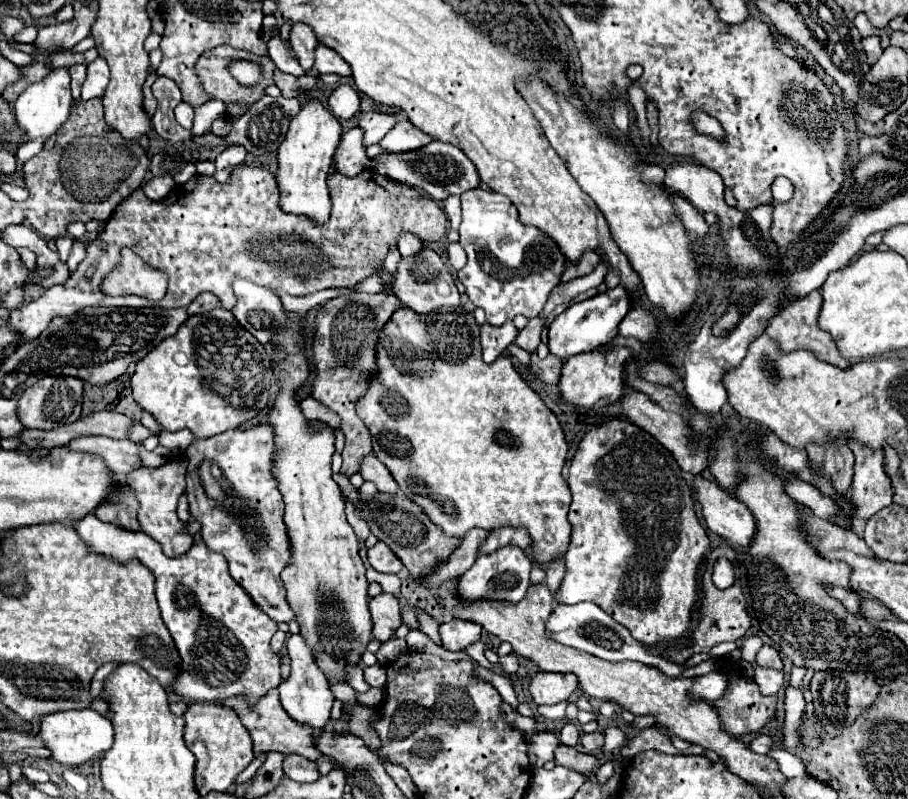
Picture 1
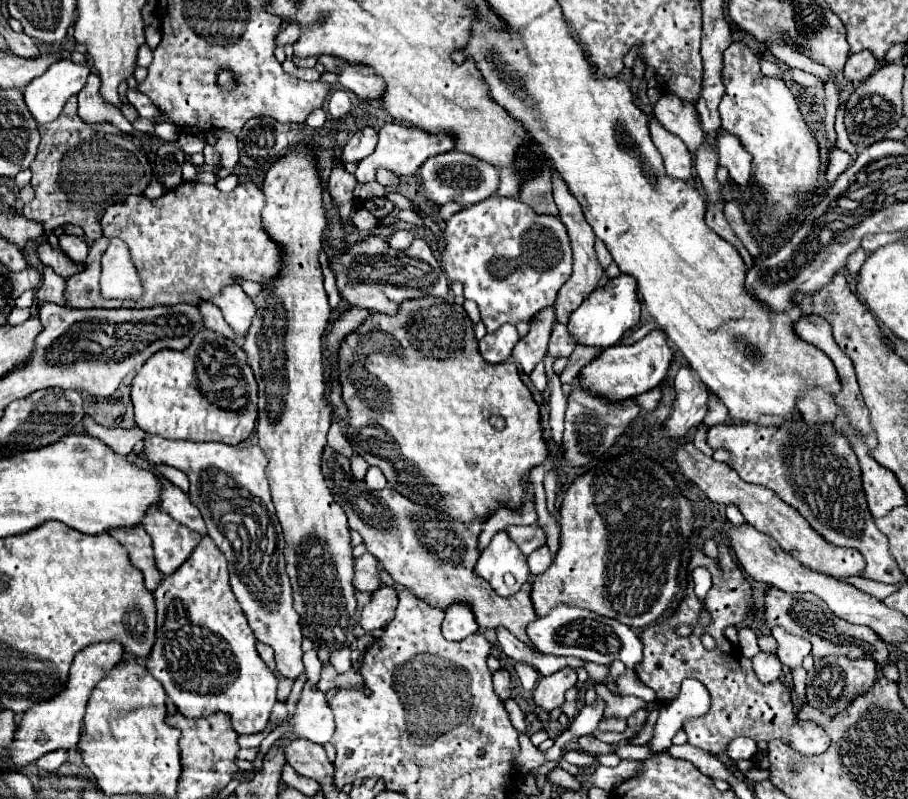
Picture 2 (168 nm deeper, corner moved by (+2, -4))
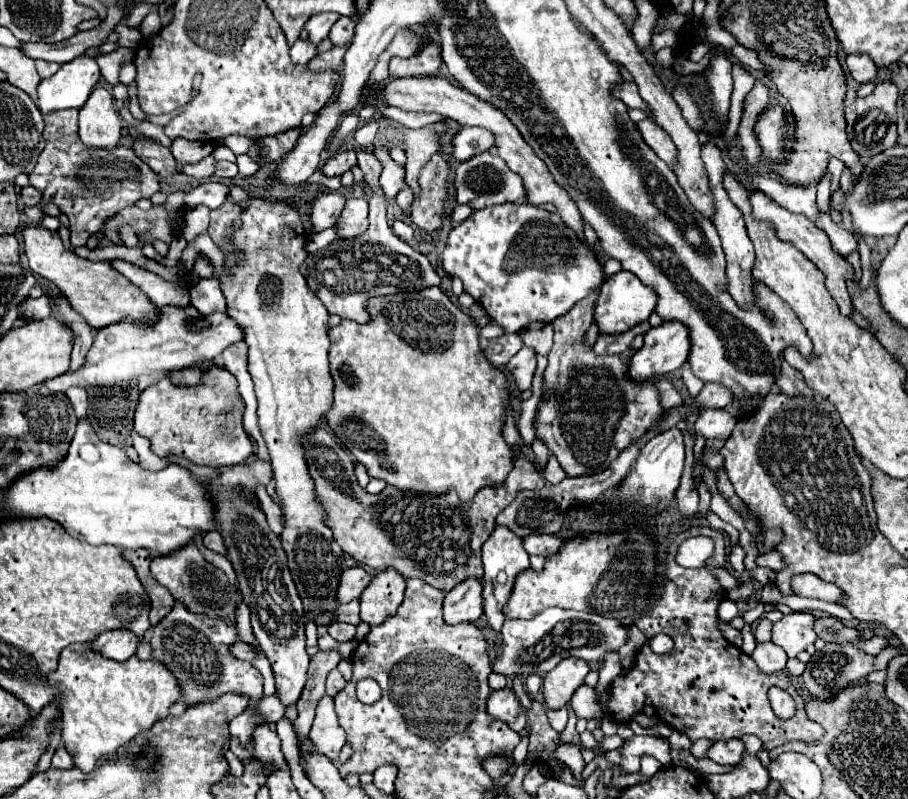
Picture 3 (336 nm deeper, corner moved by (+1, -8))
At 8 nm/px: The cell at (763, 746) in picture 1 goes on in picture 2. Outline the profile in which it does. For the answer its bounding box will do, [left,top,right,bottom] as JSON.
[726,737,758,761]

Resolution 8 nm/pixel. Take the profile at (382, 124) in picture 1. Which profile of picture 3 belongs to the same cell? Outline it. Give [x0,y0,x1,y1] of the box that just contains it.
[321,149,357,177]

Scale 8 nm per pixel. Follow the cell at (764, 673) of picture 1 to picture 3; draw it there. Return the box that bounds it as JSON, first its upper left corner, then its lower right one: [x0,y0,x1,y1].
[751,641,787,673]

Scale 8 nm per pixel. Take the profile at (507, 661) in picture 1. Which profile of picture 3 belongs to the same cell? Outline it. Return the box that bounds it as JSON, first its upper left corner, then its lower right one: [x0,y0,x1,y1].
[487,689,527,731]

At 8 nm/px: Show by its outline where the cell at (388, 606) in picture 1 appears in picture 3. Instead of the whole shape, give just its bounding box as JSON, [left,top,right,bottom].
[361,569,405,625]

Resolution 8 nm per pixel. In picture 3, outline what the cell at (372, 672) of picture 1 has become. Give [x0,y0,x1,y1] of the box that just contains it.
[327,669,345,697]

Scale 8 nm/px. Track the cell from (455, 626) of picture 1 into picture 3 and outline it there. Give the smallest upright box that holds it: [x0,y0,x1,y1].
[443,577,483,625]

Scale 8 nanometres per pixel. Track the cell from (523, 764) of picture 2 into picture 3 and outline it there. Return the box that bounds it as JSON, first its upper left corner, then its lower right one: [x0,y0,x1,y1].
[481,755,507,779]

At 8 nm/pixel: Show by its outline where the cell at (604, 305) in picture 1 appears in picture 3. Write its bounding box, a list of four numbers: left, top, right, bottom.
[595,271,657,333]

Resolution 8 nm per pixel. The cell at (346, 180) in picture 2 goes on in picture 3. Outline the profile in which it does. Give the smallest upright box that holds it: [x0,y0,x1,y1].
[309,193,345,233]

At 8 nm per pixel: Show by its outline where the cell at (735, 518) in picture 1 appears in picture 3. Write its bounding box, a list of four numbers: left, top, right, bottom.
[793,573,843,603]

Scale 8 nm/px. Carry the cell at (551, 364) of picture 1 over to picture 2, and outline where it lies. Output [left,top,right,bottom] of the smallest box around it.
[560,345,600,383]

